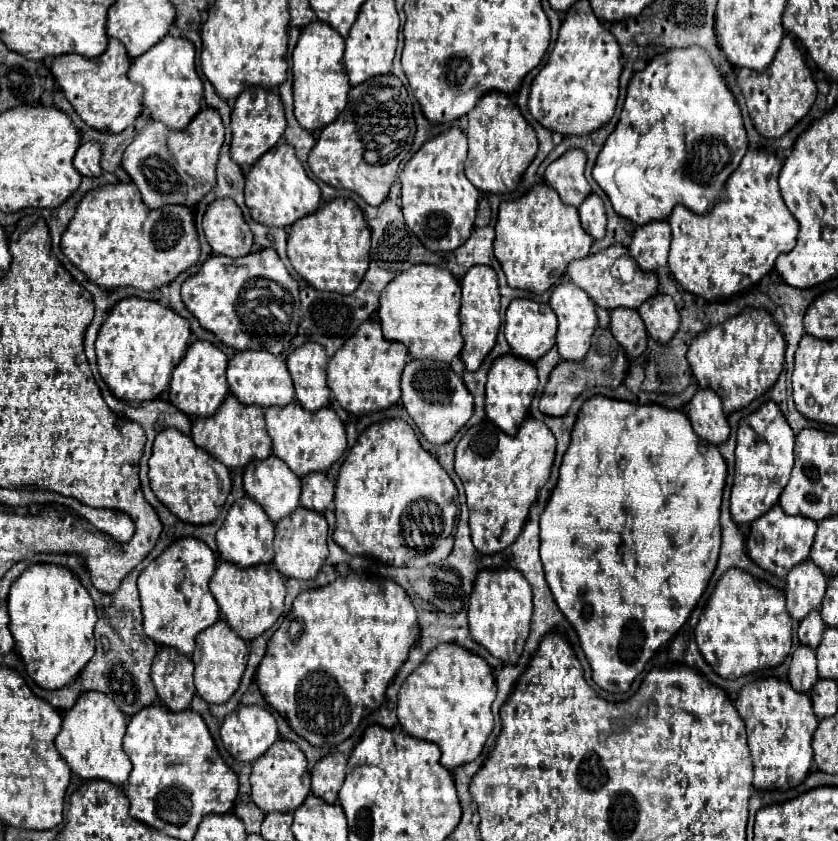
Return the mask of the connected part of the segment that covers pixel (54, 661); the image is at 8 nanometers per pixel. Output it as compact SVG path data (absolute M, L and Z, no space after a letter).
M31 564L11 584L7 608L11 616L9 630L15 638L15 648L25 662L27 674L41 688L63 688L91 660L95 652L95 604L81 580L71 574L69 568L57 564Z

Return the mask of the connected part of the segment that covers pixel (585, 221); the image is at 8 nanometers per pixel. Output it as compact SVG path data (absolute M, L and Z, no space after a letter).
M589 194L583 204L579 206L579 216L581 216L581 224L583 228L595 238L603 238L605 236L605 226L607 226L607 216L605 216L605 208L603 208L603 200L597 194Z

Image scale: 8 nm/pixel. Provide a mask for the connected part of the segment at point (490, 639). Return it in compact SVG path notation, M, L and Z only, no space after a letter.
M491 568L479 572L469 596L469 630L471 638L483 644L503 664L517 664L529 634L533 604L531 586L525 576L513 568Z

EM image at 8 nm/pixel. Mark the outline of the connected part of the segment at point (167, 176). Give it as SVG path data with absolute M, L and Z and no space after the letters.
M205 106L183 130L169 130L165 124L149 122L123 154L123 168L137 184L147 208L165 204L195 206L215 186L215 166L223 146L223 124L215 108Z

